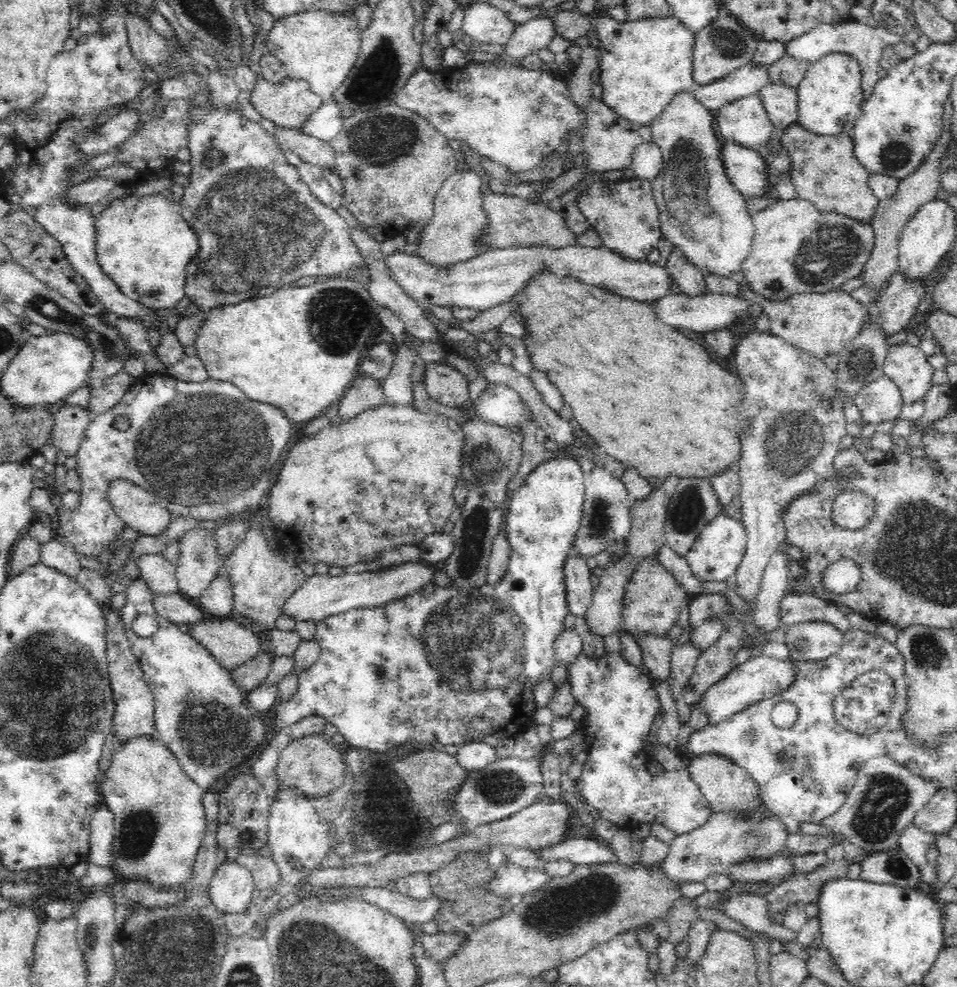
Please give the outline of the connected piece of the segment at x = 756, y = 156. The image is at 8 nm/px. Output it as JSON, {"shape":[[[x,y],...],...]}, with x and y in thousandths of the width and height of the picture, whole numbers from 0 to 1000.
{"shape":[[[755,142],[752,147],[758,175],[770,195],[778,196],[780,200],[800,197],[796,195],[798,173],[796,154],[759,142]]]}

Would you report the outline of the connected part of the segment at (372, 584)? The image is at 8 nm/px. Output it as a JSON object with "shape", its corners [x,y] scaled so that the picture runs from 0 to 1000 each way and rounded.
{"shape":[[[422,570],[415,574],[395,579],[359,581],[347,584],[329,582],[321,585],[299,608],[292,613],[292,622],[303,625],[307,630],[336,630],[340,626],[364,620],[368,616],[382,616],[388,613],[403,612],[412,606],[431,601],[439,592],[452,589],[456,578],[440,570]]]}

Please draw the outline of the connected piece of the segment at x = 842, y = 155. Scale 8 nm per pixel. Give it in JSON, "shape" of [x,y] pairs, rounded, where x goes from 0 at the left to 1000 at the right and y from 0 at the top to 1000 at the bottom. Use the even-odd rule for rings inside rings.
{"shape":[[[830,126],[819,132],[815,143],[830,160],[828,184],[834,201],[846,204],[857,215],[884,219],[912,229],[922,202],[909,190],[907,184],[911,175],[897,163],[893,143],[888,136],[852,137]]]}

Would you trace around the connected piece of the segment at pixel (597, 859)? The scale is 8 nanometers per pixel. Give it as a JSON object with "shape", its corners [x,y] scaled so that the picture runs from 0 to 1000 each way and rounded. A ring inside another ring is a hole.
{"shape":[[[622,847],[597,849],[589,855],[583,855],[566,862],[568,872],[594,870],[602,875],[646,875],[646,863],[639,855]]]}

